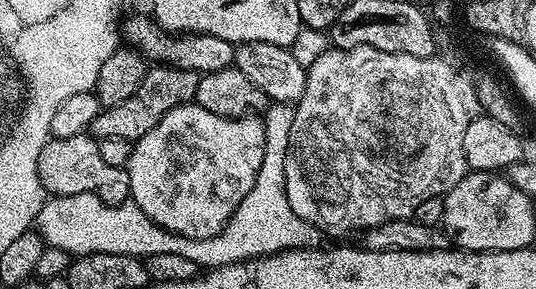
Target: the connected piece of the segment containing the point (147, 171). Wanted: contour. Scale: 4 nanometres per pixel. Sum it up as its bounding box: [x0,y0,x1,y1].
[124,102,264,239]

